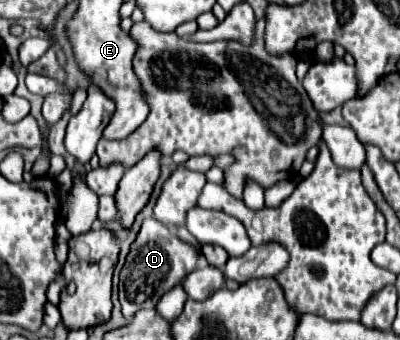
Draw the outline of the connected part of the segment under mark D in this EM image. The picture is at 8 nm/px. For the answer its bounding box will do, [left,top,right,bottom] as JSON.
[120,218,198,320]

